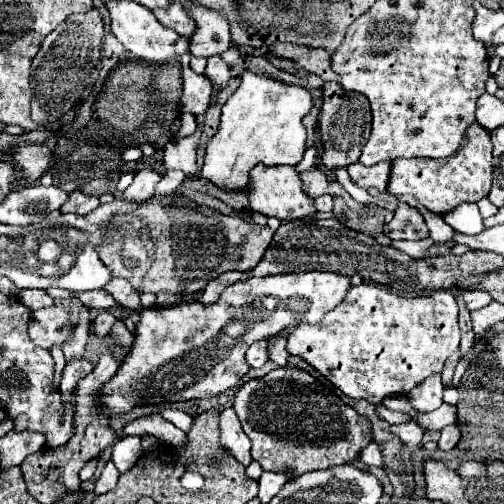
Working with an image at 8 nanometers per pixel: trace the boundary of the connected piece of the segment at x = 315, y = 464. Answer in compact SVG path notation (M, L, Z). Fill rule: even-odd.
M279 367L269 371L261 379L251 379L237 391L233 409L241 421L243 431L253 441L251 455L265 471L287 471L289 477L301 475L313 469L327 469L333 465L353 463L357 453L373 439L371 423L361 417L353 407L341 401L327 385L315 379L311 373L297 367Z

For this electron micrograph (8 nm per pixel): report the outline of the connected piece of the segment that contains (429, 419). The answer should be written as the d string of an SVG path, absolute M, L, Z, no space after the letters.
M443 403L439 409L431 411L431 413L423 413L417 419L417 423L427 429L427 431L441 431L443 427L447 425L453 425L457 421L457 405L449 405L449 403Z

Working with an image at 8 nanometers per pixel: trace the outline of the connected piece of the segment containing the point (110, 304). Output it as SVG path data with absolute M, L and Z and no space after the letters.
M97 289L97 291L81 291L81 293L75 293L75 297L83 303L83 305L89 305L93 309L113 309L113 307L119 307L119 303L113 299L113 295Z

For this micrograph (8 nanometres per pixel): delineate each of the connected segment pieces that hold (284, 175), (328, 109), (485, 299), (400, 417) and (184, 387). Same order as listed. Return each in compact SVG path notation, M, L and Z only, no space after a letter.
M257 165L251 171L251 185L249 191L245 191L249 197L249 205L253 211L263 213L267 217L277 217L281 221L291 221L291 219L301 219L307 215L315 213L313 199L309 199L303 189L301 189L301 179L295 171L295 167L289 165L277 165L277 167L267 167L267 165Z
M325 83L323 85L323 105L319 113L319 133L323 141L323 155L321 161L327 169L347 167L359 161L361 149L369 139L371 131L371 107L369 101L355 91L345 91L339 83Z
M461 291L461 295L463 295L465 305L469 307L469 311L485 307L491 301L491 297L485 291Z
M377 403L375 405L375 411L377 411L377 415L383 419L383 421L387 421L387 423L403 423L403 421L409 421L409 415L405 415L405 413L397 413L397 411L391 411L391 409L387 409L383 403Z
M281 273L269 277L251 277L241 283L229 285L229 289L221 293L219 301L209 307L203 307L195 301L181 303L175 307L143 309L131 355L123 361L113 381L101 389L101 401L107 407L107 415L111 417L115 413L127 413L133 405L143 403L211 399L215 395L229 391L249 371L249 365L245 361L245 349L249 349L253 341L271 337L279 333L285 325L297 327L299 323L319 323L325 313L329 313L343 301L349 287L351 279L337 273Z

